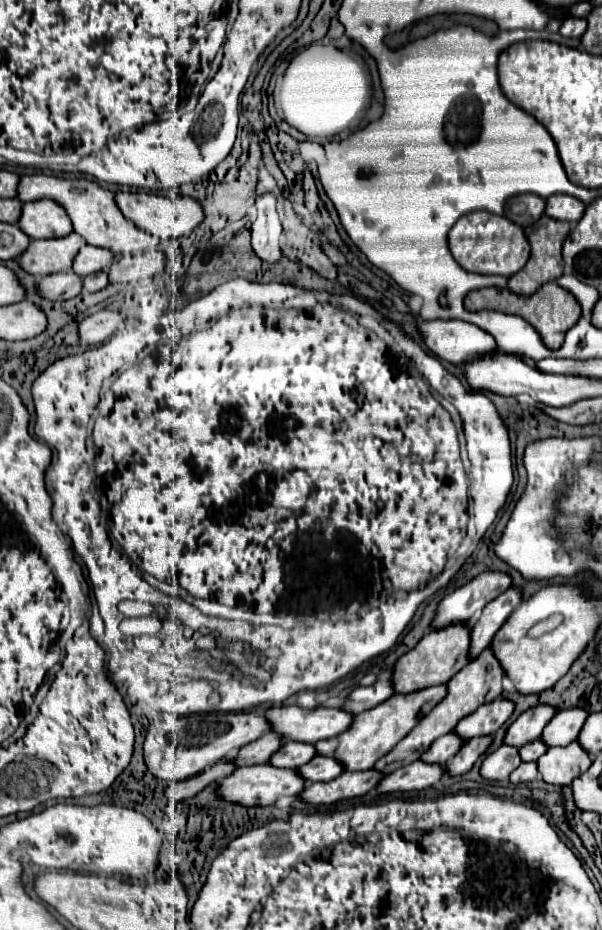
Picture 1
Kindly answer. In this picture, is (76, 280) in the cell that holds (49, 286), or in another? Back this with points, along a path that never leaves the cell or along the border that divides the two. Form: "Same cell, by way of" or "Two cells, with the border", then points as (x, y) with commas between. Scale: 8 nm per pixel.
Same cell, by way of (63, 282)

